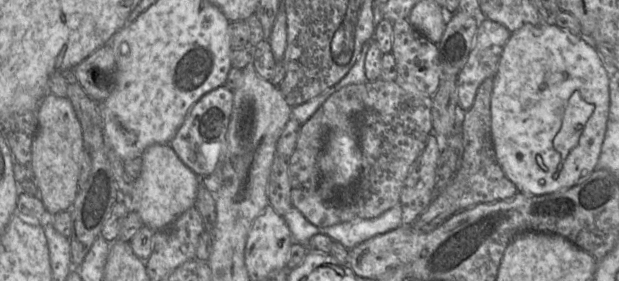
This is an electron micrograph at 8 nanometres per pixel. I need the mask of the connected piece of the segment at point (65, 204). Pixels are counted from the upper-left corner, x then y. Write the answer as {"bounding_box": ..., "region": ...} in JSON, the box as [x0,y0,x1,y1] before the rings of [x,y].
{"bounding_box":[31,95,84,214],"region":[[[46,95],[40,102],[38,130],[32,141],[31,168],[49,214],[70,210],[77,196],[84,142],[80,122],[67,97]]]}

